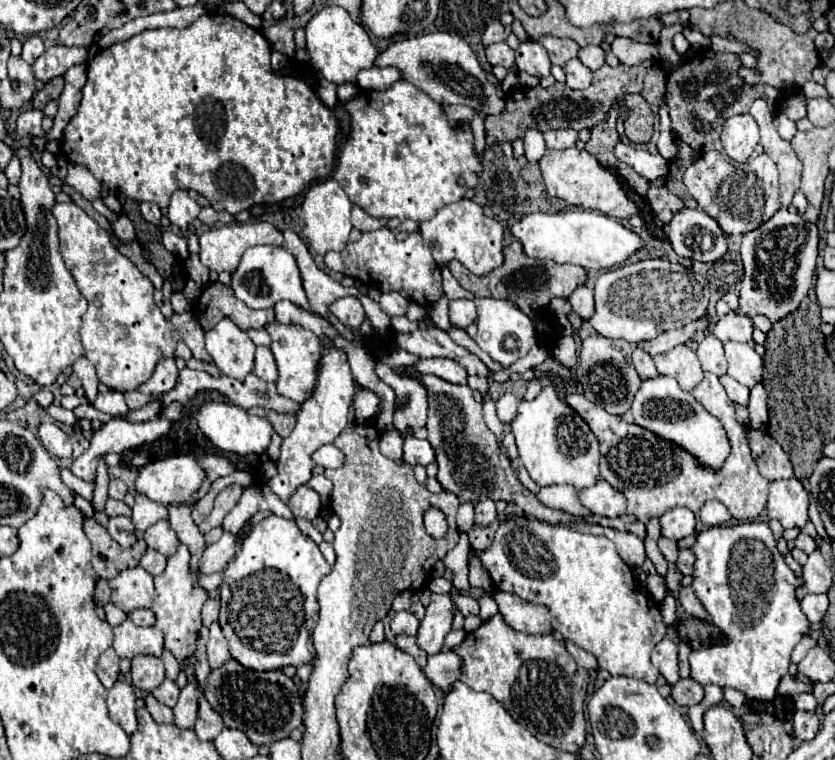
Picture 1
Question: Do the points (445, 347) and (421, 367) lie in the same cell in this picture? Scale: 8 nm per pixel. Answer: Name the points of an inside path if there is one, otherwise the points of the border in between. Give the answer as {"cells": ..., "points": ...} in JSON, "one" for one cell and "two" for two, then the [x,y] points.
{"cells":"two","points":[[420,359],[440,357],[450,358],[451,360],[458,362],[458,365],[461,365],[463,368],[465,368],[468,375]]}

